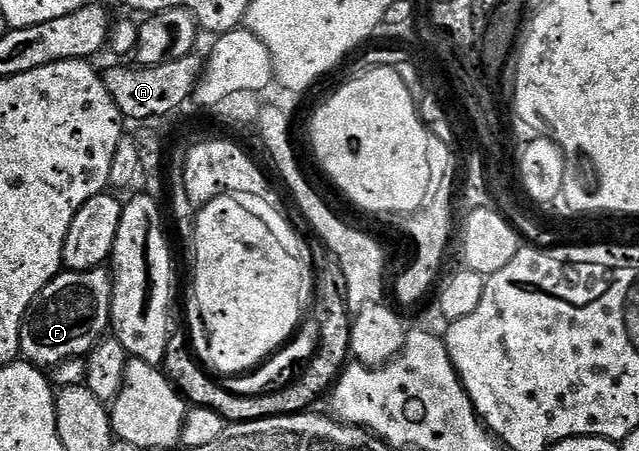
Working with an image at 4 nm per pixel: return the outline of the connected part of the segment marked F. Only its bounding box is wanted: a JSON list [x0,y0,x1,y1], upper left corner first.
[19,267,113,370]

